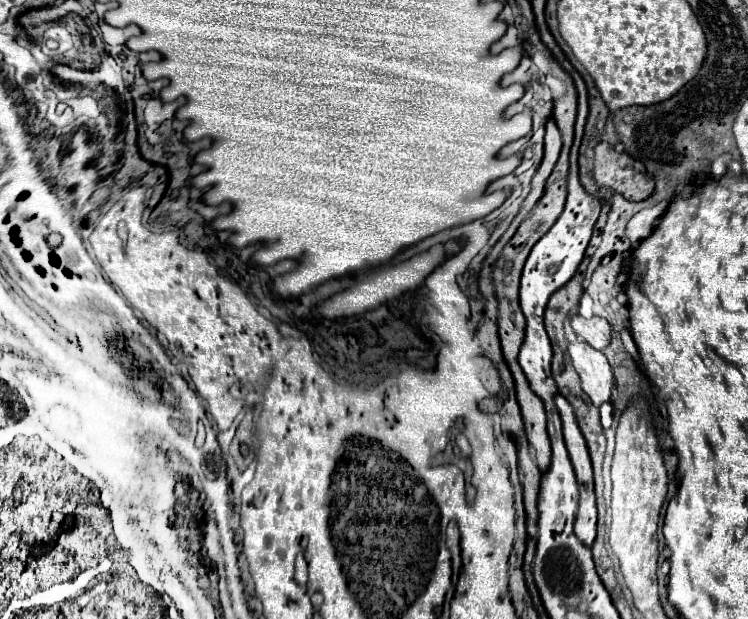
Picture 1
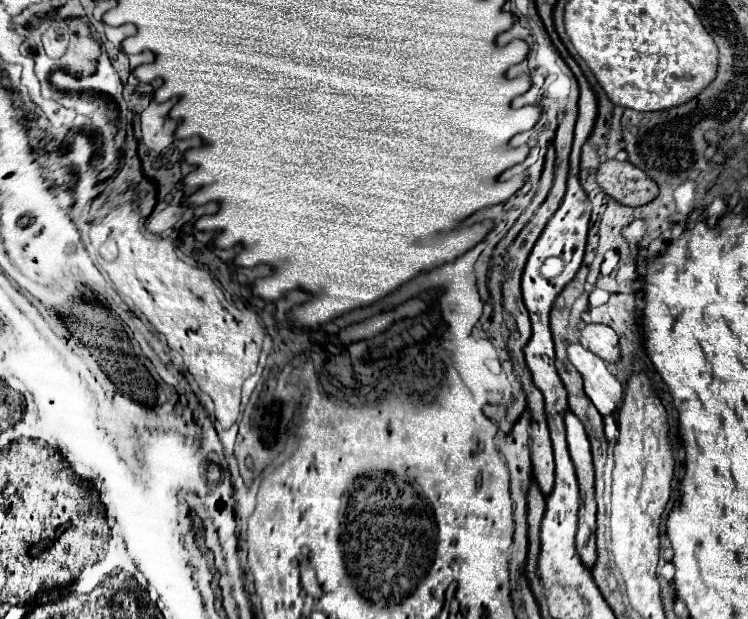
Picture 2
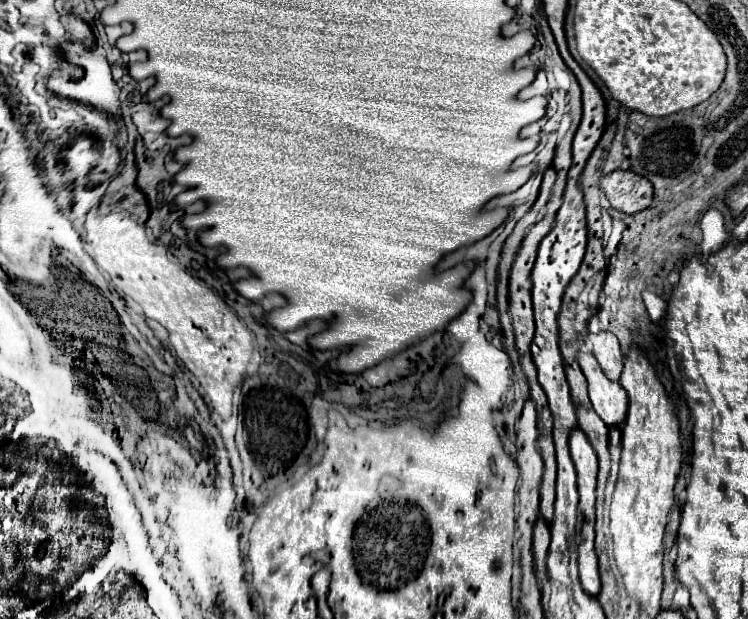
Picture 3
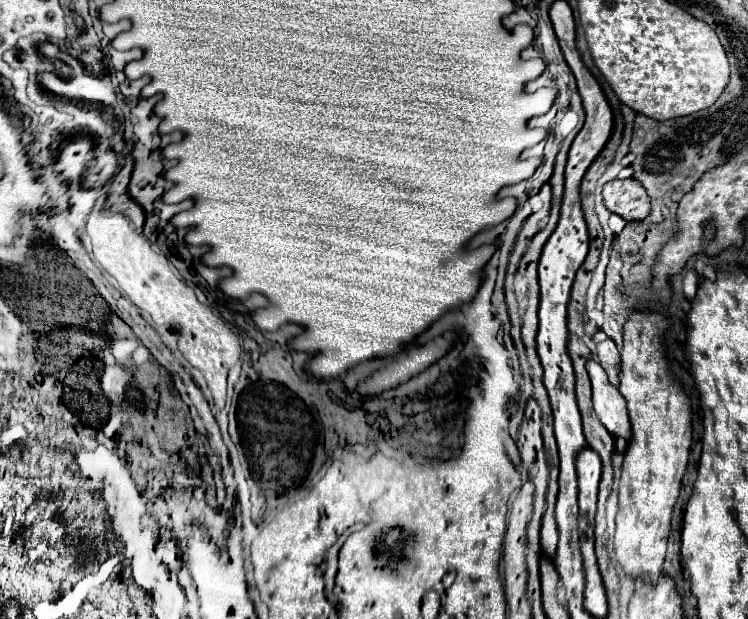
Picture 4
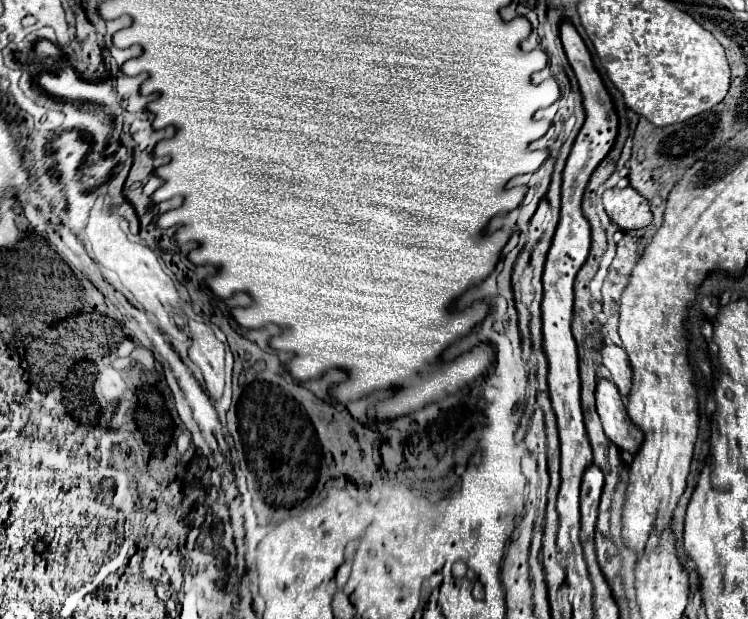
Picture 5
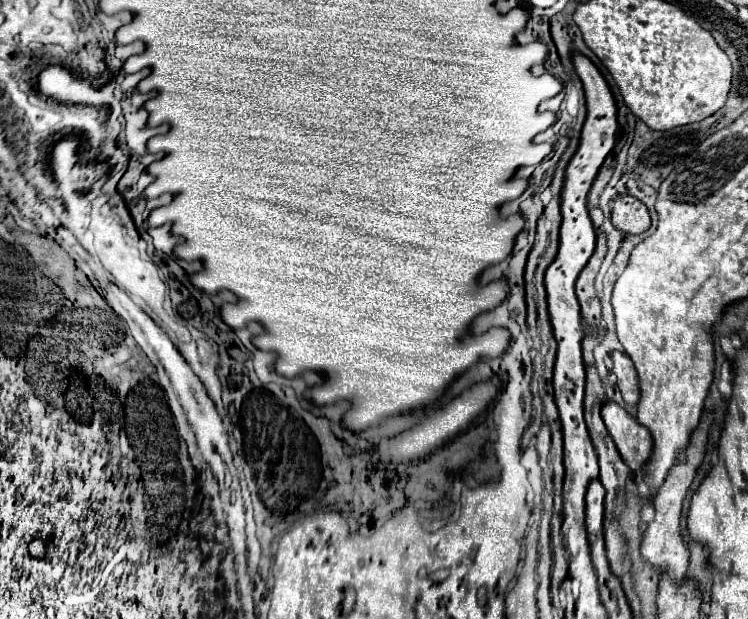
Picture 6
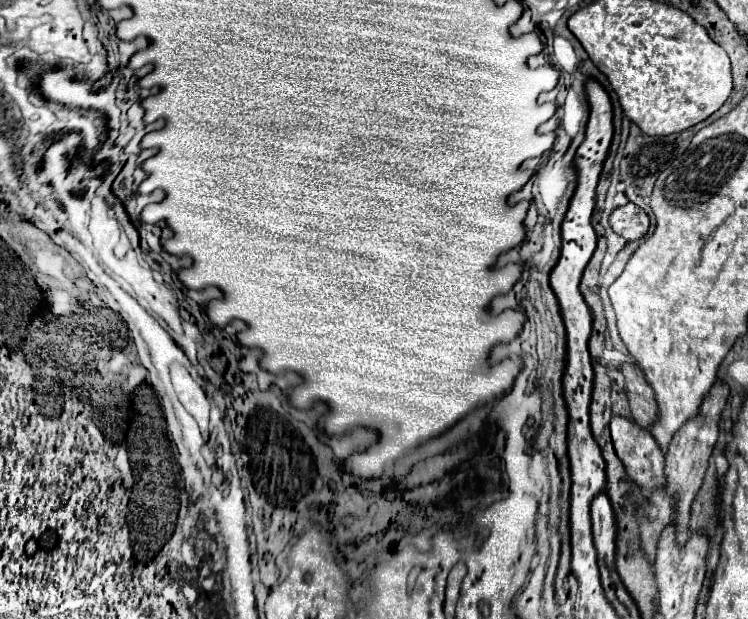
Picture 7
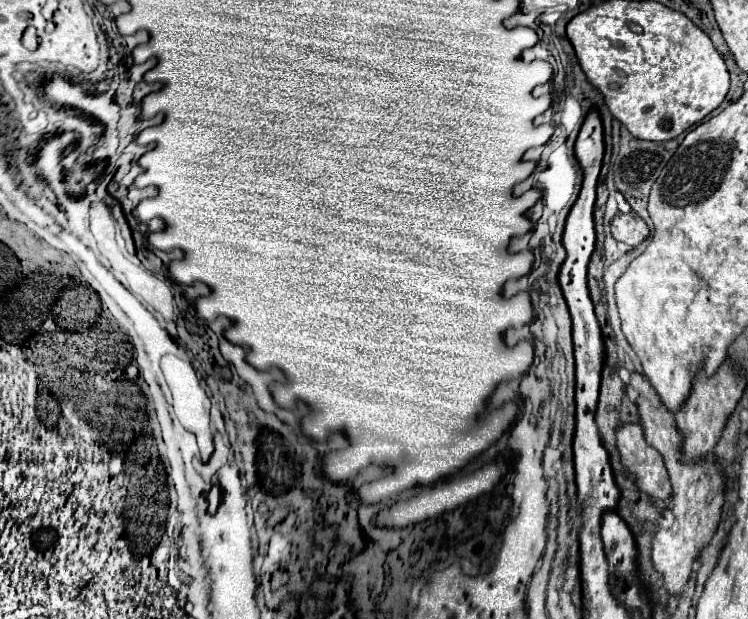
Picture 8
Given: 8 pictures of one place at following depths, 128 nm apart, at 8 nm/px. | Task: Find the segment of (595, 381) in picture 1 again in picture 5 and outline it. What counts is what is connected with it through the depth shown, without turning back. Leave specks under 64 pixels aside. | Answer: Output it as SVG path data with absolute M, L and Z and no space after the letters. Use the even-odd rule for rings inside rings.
M598 380L596 408L606 436L620 450L636 454L644 442L644 434L628 418L622 396L618 394L618 388L610 380Z

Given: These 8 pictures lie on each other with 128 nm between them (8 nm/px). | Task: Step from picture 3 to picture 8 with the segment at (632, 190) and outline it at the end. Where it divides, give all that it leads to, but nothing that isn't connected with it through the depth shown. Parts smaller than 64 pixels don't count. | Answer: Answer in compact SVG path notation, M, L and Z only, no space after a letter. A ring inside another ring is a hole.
M630 212L630 214L618 214L612 222L610 222L610 228L612 228L612 236L618 240L618 242L624 242L624 244L630 244L630 246L638 246L640 242L644 242L650 234L648 226L644 220L640 220L640 216L636 212Z

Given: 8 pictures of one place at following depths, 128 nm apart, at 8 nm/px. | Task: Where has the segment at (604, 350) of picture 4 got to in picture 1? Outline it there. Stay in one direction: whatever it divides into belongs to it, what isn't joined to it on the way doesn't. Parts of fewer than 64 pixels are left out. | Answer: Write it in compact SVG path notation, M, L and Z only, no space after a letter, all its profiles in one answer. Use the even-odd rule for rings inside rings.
M574 316L572 318L572 328L578 336L584 338L584 342L588 342L592 348L596 350L604 350L610 344L610 324L604 318L582 318L582 316Z

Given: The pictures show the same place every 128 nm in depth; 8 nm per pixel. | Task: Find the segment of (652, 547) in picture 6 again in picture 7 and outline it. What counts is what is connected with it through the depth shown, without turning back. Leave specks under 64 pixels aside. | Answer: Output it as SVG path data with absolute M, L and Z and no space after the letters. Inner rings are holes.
M716 380L714 386L710 388L710 392L704 396L700 408L698 408L698 414L694 418L690 418L672 438L670 446L668 446L668 452L666 452L666 478L668 478L668 484L666 484L666 490L672 492L674 496L678 496L678 502L676 502L676 512L674 512L674 522L676 522L676 534L678 534L678 542L684 544L688 540L688 520L690 520L690 504L694 502L700 486L702 486L702 478L704 478L704 472L708 468L708 458L714 450L714 444L718 440L718 422L720 422L720 416L722 416L722 410L726 406L726 400L728 400L728 394L730 394L730 388L728 384L724 384L722 380Z

